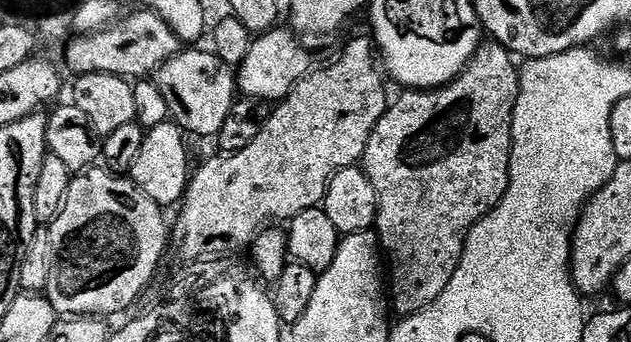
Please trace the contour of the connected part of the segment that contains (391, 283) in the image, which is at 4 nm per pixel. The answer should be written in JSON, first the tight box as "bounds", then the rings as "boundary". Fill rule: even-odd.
{"bounds":[360,41,520,317],"boundary":[[[486,41],[470,60],[470,64],[446,86],[437,89],[403,90],[401,92],[403,95],[395,103],[393,100],[387,106],[368,141],[366,151],[362,154],[360,166],[366,172],[368,181],[372,181],[372,189],[376,189],[376,197],[378,198],[376,234],[385,258],[389,262],[390,259],[394,262],[391,267],[390,264],[388,267],[388,295],[392,300],[393,310],[395,307],[400,317],[417,315],[424,309],[428,309],[428,305],[432,305],[432,301],[436,301],[436,297],[440,297],[440,293],[444,293],[444,289],[448,289],[448,281],[452,281],[452,273],[456,273],[456,265],[460,265],[460,257],[464,253],[468,233],[489,211],[498,207],[499,201],[502,200],[508,189],[510,184],[510,150],[512,149],[512,117],[520,93],[520,81],[518,80],[520,67],[517,62],[515,64],[514,62],[516,62],[515,56],[507,51],[502,44]]]}

